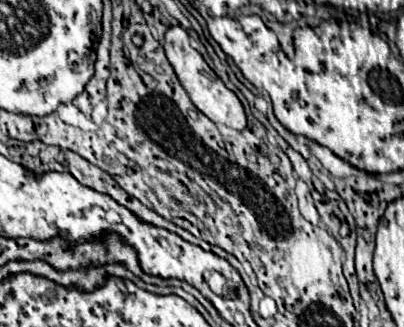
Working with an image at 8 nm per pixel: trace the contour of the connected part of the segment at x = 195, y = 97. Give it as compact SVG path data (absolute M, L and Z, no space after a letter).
M170 26L168 28L166 38L164 38L164 50L166 50L166 56L172 64L178 80L182 82L190 100L194 102L194 106L200 112L204 112L216 124L224 124L224 126L230 126L234 130L246 128L246 114L244 114L242 102L238 100L238 96L232 90L228 90L224 86L224 82L214 74L214 70L204 62L202 54L190 46L190 36L182 26Z

